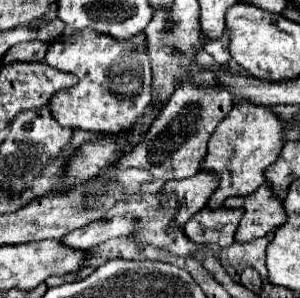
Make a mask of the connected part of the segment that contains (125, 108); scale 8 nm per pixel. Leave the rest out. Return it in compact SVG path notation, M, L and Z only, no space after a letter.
M81 30L65 42L53 42L45 62L79 78L73 88L59 90L49 102L49 110L61 126L101 132L101 136L131 132L153 102L151 64L139 38L113 40L93 30Z

